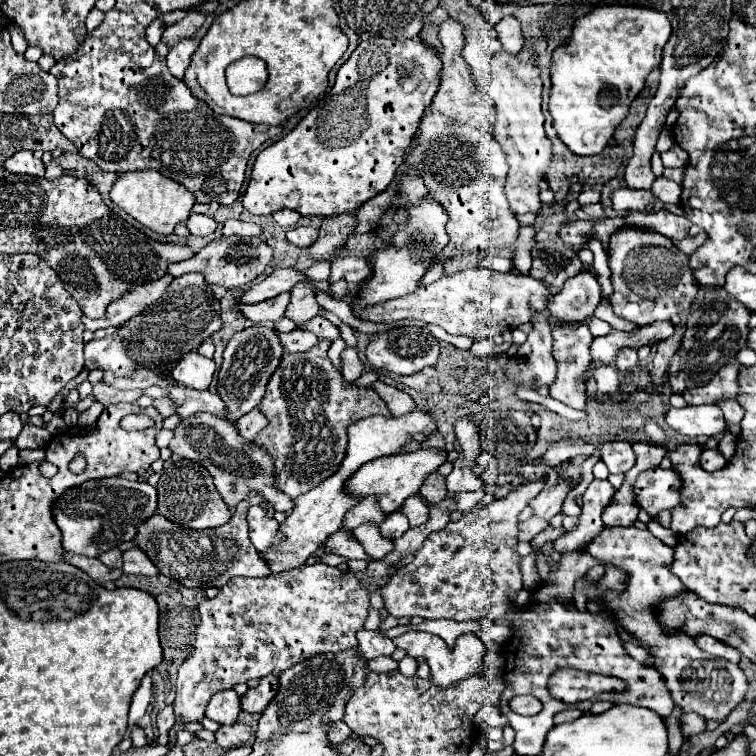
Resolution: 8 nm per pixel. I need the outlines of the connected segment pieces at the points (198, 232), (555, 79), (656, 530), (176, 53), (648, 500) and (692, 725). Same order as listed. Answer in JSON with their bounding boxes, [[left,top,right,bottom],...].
[[186,214,216,236],[550,6,672,156],[648,522,676,546],[166,38,196,80],[634,468,680,516],[678,714,706,738]]

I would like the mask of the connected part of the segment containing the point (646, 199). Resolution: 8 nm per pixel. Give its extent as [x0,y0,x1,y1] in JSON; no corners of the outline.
[612,188,658,212]

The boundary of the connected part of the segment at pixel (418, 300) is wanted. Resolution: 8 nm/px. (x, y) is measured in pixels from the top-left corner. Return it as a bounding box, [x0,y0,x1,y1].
[358,268,548,338]

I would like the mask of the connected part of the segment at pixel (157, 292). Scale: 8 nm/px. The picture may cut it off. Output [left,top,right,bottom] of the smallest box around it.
[82,276,172,332]

